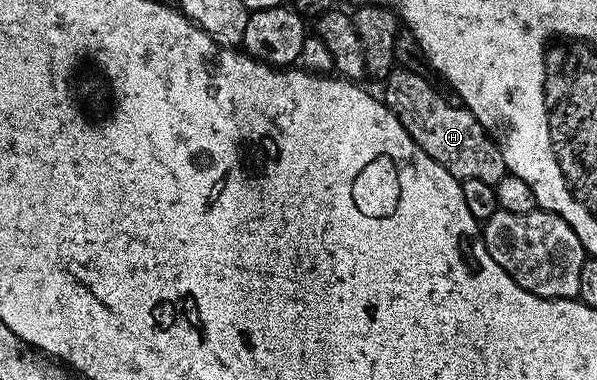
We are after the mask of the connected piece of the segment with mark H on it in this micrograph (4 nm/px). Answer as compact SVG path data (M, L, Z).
M393 69L382 83L384 103L394 113L394 117L398 117L412 140L454 178L461 181L473 178L495 185L506 174L504 158L498 145L477 121L474 113L470 113L463 105L451 107L428 81L425 76L413 71Z

